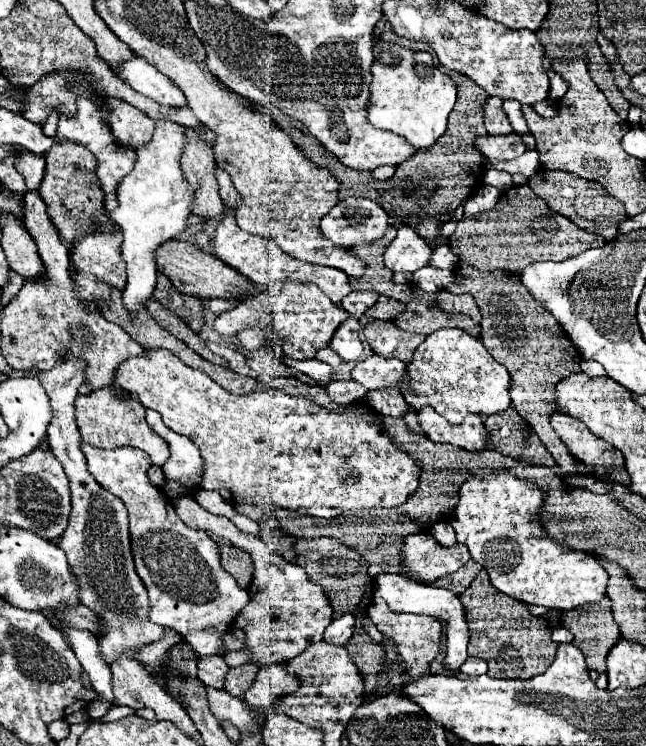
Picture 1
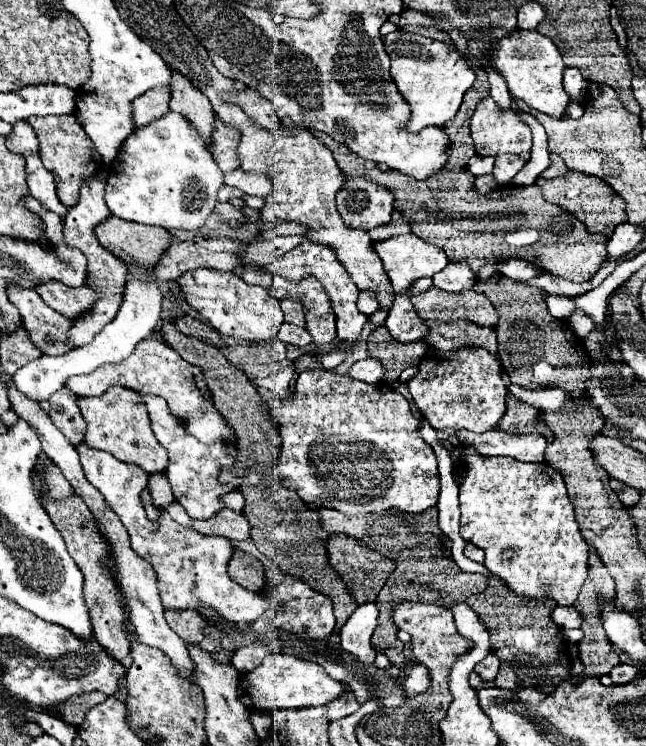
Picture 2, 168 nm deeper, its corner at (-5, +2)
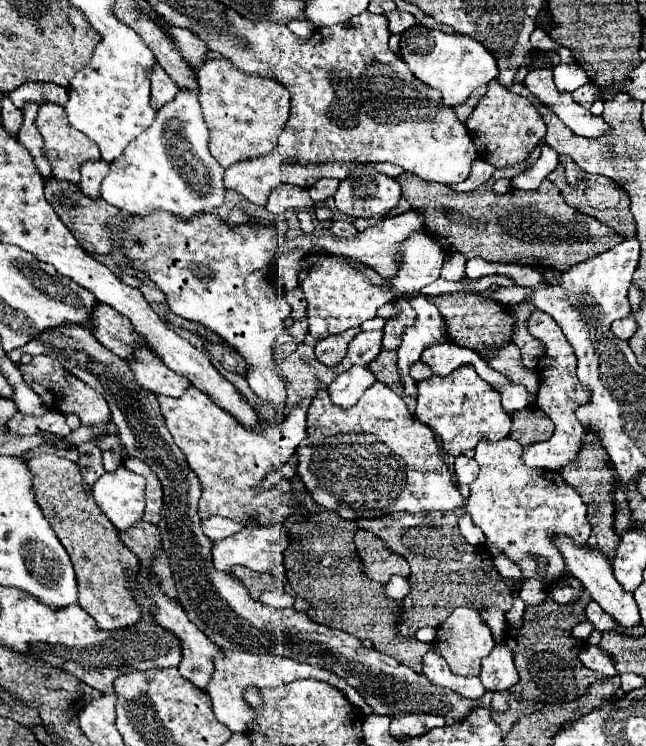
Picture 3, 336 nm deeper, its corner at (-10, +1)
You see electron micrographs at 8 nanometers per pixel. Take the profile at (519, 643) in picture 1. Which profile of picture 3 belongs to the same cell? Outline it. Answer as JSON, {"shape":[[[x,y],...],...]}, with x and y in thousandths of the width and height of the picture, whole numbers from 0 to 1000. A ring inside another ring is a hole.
{"shape":[[[904,791],[892,807],[882,810],[864,810],[854,796],[848,794],[845,804],[836,812],[814,812],[814,820],[808,826],[808,839],[796,842],[786,839],[780,863],[793,866],[796,874],[796,890],[802,895],[802,917],[796,917],[786,928],[796,938],[802,938],[808,946],[820,946],[824,941],[839,944],[867,944],[882,941],[907,928],[907,922],[923,914],[923,901],[910,898],[898,885],[898,863],[901,858],[892,858],[885,853],[885,839],[895,834],[904,834],[904,815],[913,804],[913,796]]]}

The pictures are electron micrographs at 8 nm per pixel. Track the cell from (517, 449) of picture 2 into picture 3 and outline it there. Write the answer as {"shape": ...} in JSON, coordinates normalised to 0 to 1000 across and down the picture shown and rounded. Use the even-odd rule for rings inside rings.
{"shape":[[[833,416],[833,418],[824,418],[824,424],[817,426],[817,440],[827,453],[833,453],[845,461],[845,475],[839,477],[839,483],[833,488],[836,520],[830,528],[830,543],[861,568],[861,574],[858,574],[858,584],[851,590],[820,595],[820,601],[811,601],[808,619],[820,627],[867,630],[876,622],[882,622],[885,617],[892,617],[895,603],[901,598],[907,574],[889,558],[889,547],[910,536],[910,523],[892,507],[892,477],[889,477],[889,469],[882,466],[876,450],[870,448],[867,437],[848,421]]]}

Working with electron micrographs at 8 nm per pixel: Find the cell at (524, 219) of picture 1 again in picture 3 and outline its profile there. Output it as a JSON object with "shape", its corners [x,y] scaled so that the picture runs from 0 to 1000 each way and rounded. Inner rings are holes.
{"shape":[[[632,231],[613,241],[638,282],[653,284],[656,311],[678,322],[690,340],[712,338],[721,346],[749,346],[752,351],[802,351],[873,365],[966,322],[947,306],[879,276],[851,241],[839,241],[827,257],[789,252],[774,263],[765,260],[759,247],[746,247],[731,257],[703,257],[690,247],[656,244]]]}

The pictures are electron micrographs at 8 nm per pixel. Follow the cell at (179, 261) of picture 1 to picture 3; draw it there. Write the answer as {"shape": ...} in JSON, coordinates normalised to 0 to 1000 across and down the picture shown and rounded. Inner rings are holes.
{"shape":[[[87,239],[71,241],[68,263],[77,271],[77,276],[87,282],[87,287],[96,292],[102,306],[115,314],[121,327],[127,327],[127,332],[133,338],[139,338],[139,340],[167,340],[167,338],[173,338],[173,332],[176,332],[176,314],[167,306],[167,295],[180,292],[183,287],[189,287],[183,279],[170,276],[164,268],[139,268],[136,263],[130,263],[124,257],[124,252],[118,247],[90,244]]]}

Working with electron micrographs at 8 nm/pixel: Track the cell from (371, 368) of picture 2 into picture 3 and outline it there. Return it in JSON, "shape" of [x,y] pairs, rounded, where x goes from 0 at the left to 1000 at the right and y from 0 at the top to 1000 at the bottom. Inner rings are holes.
{"shape":[[[548,491],[542,493],[539,499],[529,499],[511,517],[511,531],[514,531],[514,539],[529,544],[529,547],[539,547],[545,542],[554,539],[554,534],[560,531],[560,525],[567,520],[573,520],[576,515],[582,512],[582,507],[576,504],[573,493],[560,493],[560,491]]]}

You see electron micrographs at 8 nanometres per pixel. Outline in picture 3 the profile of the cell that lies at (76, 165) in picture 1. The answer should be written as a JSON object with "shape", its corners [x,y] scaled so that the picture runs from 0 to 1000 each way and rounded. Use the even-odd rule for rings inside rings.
{"shape":[[[68,139],[59,147],[56,155],[56,172],[68,185],[68,198],[71,198],[71,212],[77,214],[80,223],[80,233],[87,241],[96,244],[111,244],[121,247],[124,241],[124,223],[133,214],[155,214],[155,201],[146,193],[146,188],[139,188],[133,180],[121,177],[118,172],[111,172],[111,166],[102,164],[102,147],[90,139]]]}

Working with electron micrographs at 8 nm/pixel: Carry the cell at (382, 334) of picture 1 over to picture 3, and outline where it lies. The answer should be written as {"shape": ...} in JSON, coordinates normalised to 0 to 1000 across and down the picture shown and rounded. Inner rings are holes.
{"shape":[[[591,466],[591,472],[585,475],[585,483],[579,483],[579,488],[573,488],[570,493],[579,499],[582,509],[594,512],[598,517],[604,520],[616,520],[622,517],[619,512],[619,504],[616,504],[616,477],[613,477],[613,469],[598,469]]]}

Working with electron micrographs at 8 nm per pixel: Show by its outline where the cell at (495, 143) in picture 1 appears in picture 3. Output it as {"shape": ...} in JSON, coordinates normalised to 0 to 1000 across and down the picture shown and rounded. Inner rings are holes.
{"shape":[[[762,107],[755,113],[752,129],[746,129],[740,142],[731,147],[721,169],[743,209],[768,225],[780,225],[811,214],[839,190],[845,180],[845,166],[839,164],[833,147],[814,131],[774,115],[771,107]]]}

